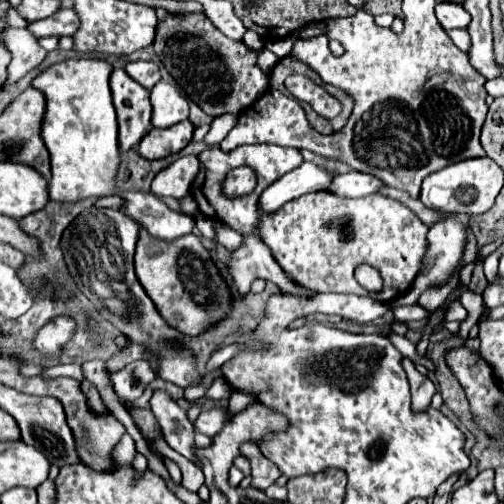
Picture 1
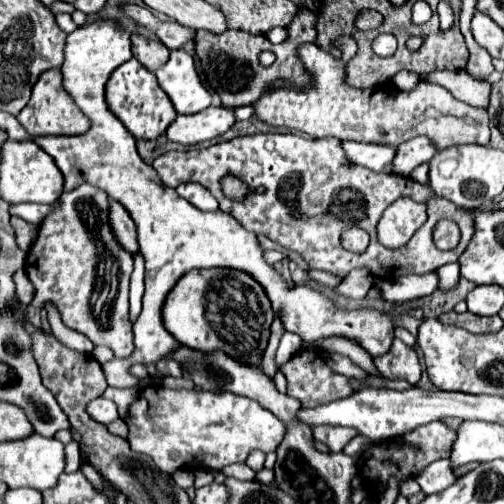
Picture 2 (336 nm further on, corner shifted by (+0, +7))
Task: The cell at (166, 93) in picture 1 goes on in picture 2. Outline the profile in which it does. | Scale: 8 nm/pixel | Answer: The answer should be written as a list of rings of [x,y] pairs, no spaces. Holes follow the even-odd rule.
[[[171,50],[171,58],[155,72],[159,86],[173,102],[177,114],[197,114],[211,104],[211,94],[201,84],[193,56],[183,50]]]

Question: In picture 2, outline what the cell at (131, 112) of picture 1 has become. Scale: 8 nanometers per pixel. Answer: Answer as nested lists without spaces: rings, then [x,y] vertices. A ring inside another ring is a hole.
[[[131,58],[129,62],[121,64],[105,84],[105,100],[109,110],[123,122],[123,126],[141,140],[155,140],[161,136],[167,126],[175,120],[175,108],[169,100],[169,96],[161,90],[157,84],[157,78],[153,72],[149,72],[139,60]]]

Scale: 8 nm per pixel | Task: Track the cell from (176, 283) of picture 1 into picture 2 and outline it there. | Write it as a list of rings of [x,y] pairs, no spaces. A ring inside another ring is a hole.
[[[231,268],[191,270],[171,288],[163,304],[163,324],[177,342],[203,352],[223,350],[231,358],[247,364],[259,364],[269,340],[273,308],[253,276]]]

